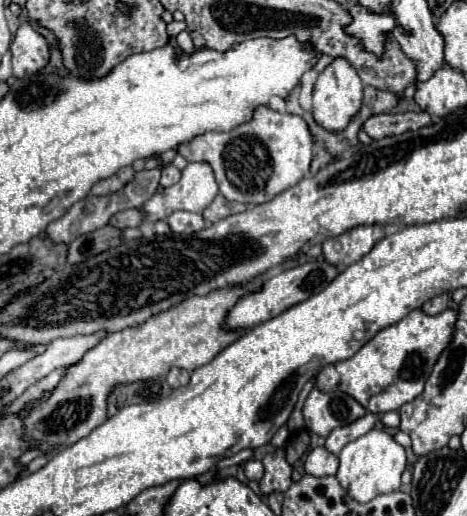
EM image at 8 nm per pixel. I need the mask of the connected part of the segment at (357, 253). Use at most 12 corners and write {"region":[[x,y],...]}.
{"region":[[358,225],[322,243],[344,269],[384,239],[382,225]]}

